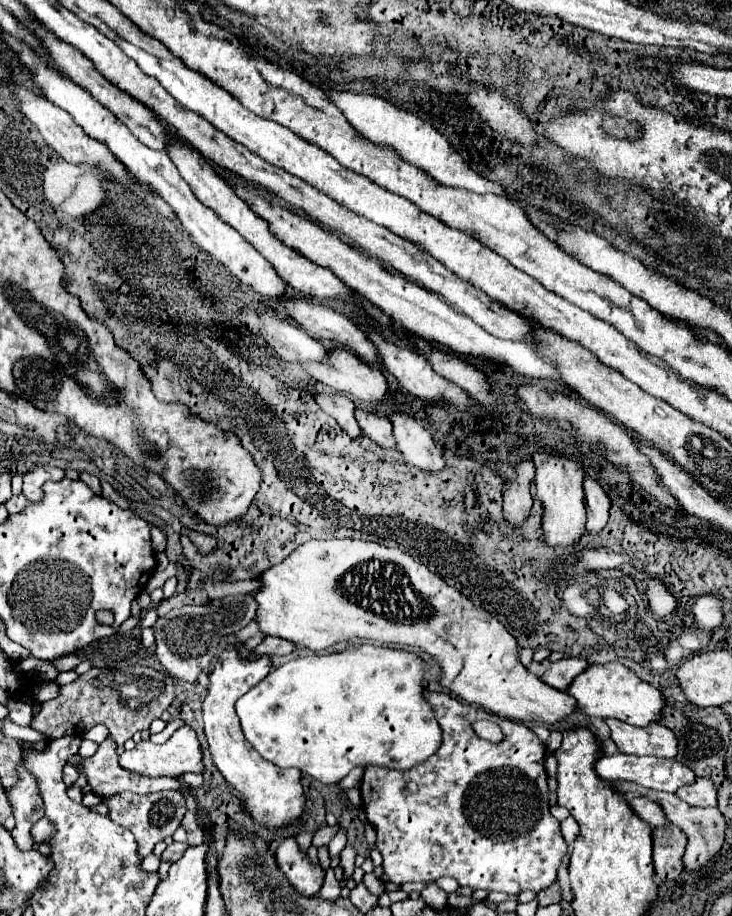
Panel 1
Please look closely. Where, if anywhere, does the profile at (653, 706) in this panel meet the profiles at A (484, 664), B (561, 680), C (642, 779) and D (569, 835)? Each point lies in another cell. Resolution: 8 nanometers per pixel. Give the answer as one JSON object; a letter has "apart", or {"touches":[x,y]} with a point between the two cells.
{"A":{"touches":[572,697]},"B":{"touches":[577,676]},"C":"apart","D":"apart"}

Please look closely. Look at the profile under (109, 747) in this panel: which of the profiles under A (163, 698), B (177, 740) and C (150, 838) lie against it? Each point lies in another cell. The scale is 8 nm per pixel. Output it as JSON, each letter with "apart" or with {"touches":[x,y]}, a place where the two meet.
{"A":{"touches":[113,739]},"B":{"touches":[144,774]},"C":{"touches":[143,793]}}

